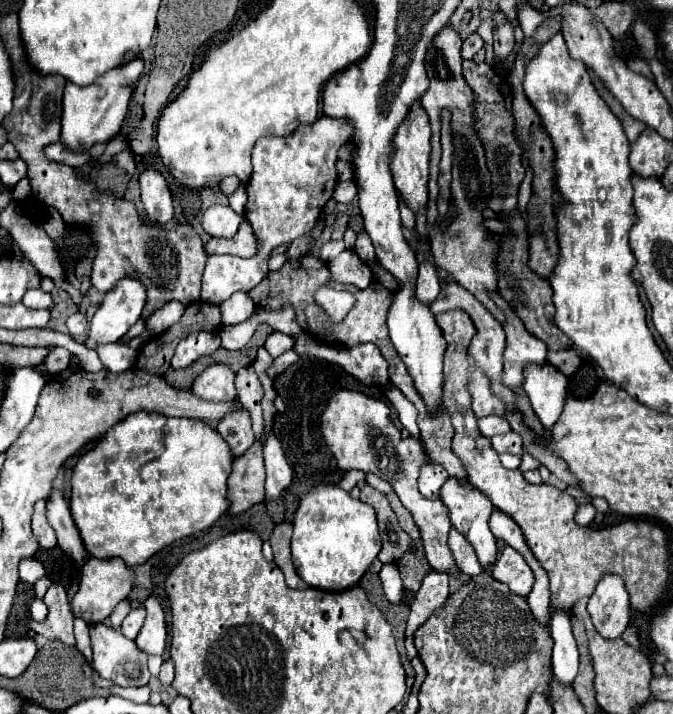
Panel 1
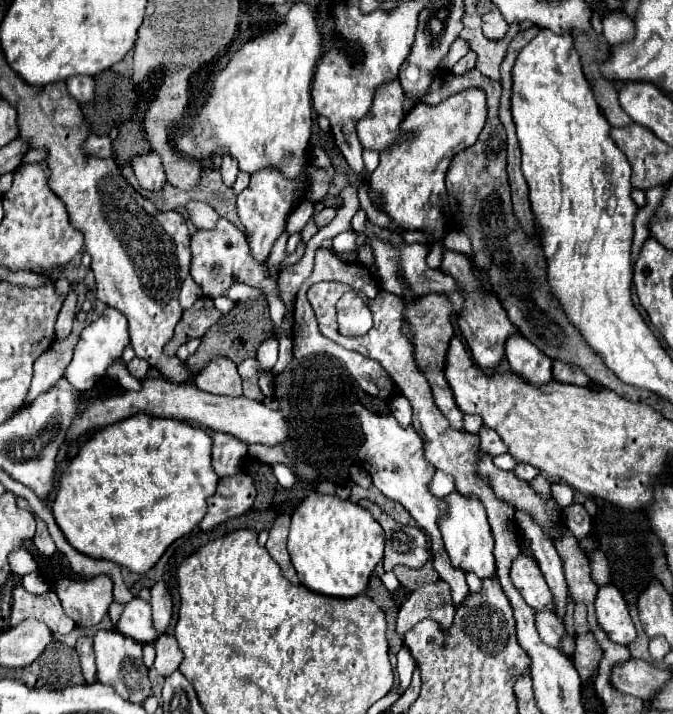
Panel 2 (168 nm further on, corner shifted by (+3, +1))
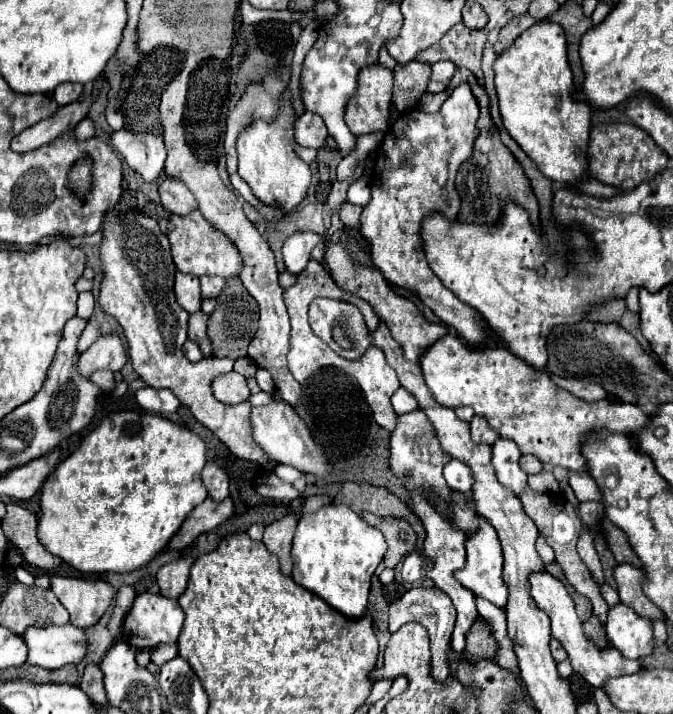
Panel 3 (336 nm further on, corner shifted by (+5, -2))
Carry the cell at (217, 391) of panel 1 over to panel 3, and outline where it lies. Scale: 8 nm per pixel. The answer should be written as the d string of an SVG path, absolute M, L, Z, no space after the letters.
M235 371L225 373L213 381L213 395L227 405L235 405L241 401L247 401L251 397L251 391L247 387L247 379Z

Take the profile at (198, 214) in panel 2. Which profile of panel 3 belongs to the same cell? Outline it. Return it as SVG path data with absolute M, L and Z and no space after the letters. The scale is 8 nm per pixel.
M161 175L157 181L157 189L161 195L161 205L175 215L189 215L189 211L197 209L197 199L193 197L193 193L187 189L187 185L177 179L177 177L169 177L169 175Z

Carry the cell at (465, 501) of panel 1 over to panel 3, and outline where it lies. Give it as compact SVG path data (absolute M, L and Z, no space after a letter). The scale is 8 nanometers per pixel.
M481 517L481 529L479 529L477 533L473 533L473 535L467 539L465 547L467 547L467 565L465 565L465 569L457 571L457 581L459 581L463 587L467 587L473 595L483 597L483 599L491 601L493 605L505 609L509 593L507 593L507 585L505 585L505 581L503 581L503 577L501 577L501 569L503 569L501 545L499 545L499 541L497 541L495 529L493 529L483 517Z

